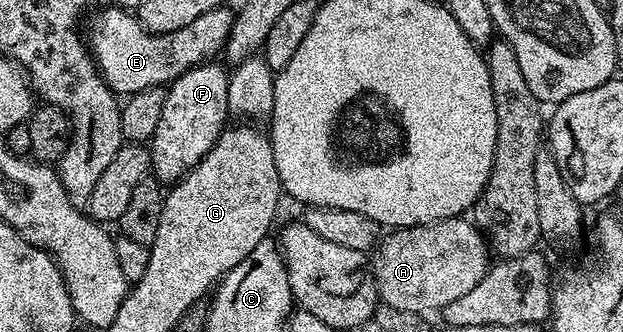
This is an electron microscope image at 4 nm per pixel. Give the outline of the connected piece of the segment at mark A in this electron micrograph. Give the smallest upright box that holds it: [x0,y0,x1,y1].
[371,216,491,315]

